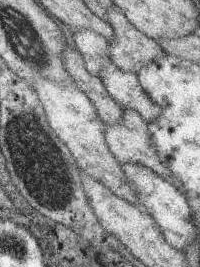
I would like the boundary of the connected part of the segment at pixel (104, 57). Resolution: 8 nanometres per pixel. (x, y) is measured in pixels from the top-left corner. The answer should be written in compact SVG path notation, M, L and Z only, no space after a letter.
M87 29L74 32L73 39L75 48L83 53L84 65L91 72L91 75L99 77L102 67L109 68L112 62L109 61L109 44L105 37L88 32Z

